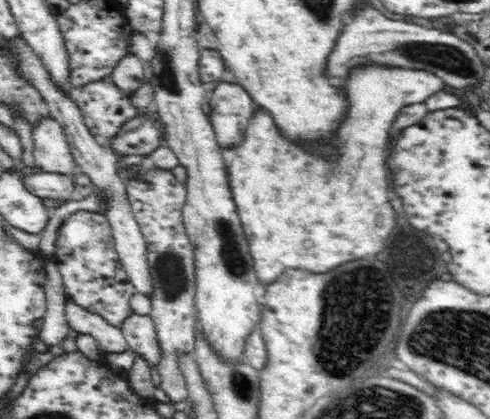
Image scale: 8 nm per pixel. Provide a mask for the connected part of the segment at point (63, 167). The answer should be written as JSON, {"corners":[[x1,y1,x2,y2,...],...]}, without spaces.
{"corners":[[53,116,42,119,33,127,32,135,35,166,39,166,42,172,75,175,78,166,72,157,65,133]]}

